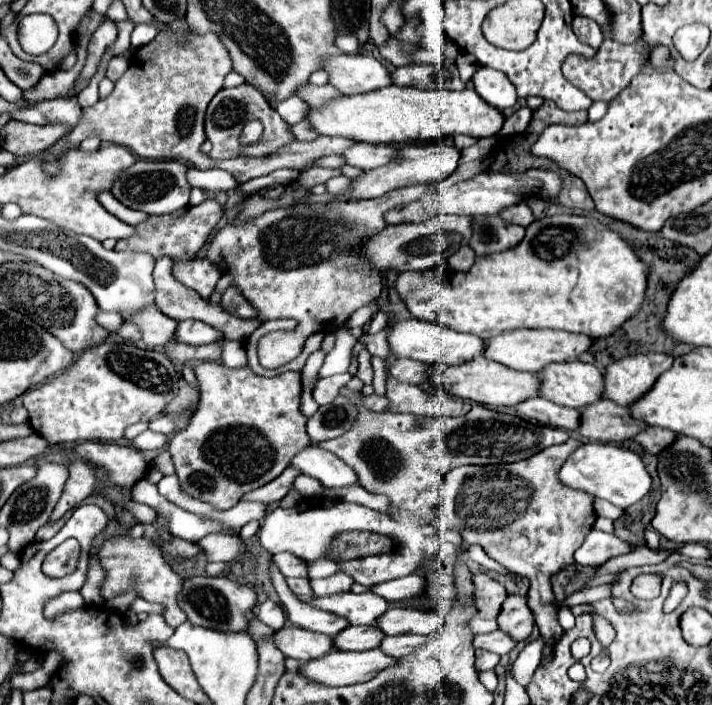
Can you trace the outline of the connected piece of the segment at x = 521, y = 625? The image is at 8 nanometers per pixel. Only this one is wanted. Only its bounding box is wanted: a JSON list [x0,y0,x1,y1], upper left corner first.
[498,595,534,641]

